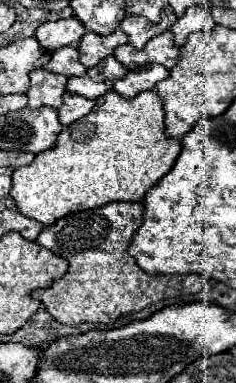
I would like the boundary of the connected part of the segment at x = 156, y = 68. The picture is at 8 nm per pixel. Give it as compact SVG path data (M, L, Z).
M153 65L147 69L139 69L139 71L129 71L123 79L117 79L113 83L113 91L117 91L121 97L135 97L141 91L153 89L167 75L169 71L161 65Z

